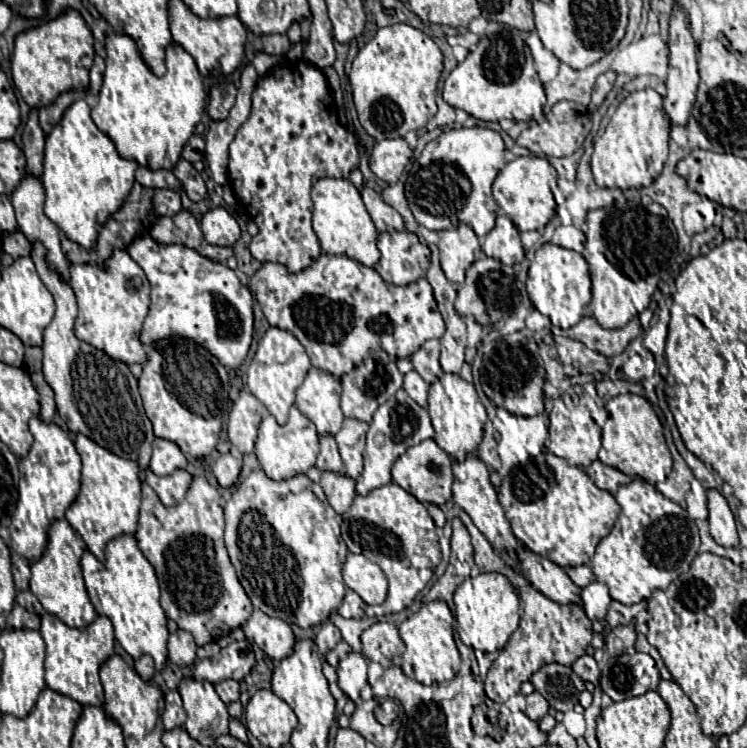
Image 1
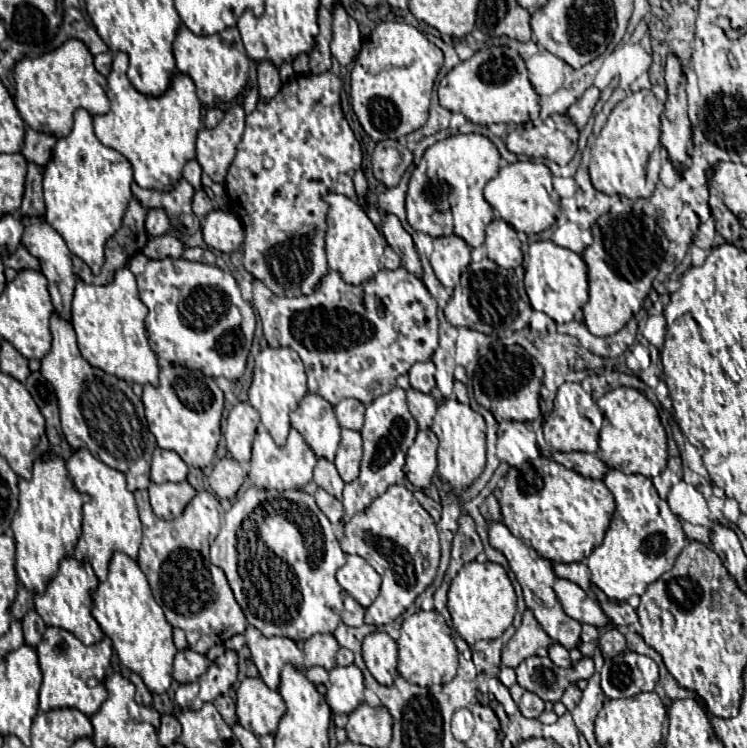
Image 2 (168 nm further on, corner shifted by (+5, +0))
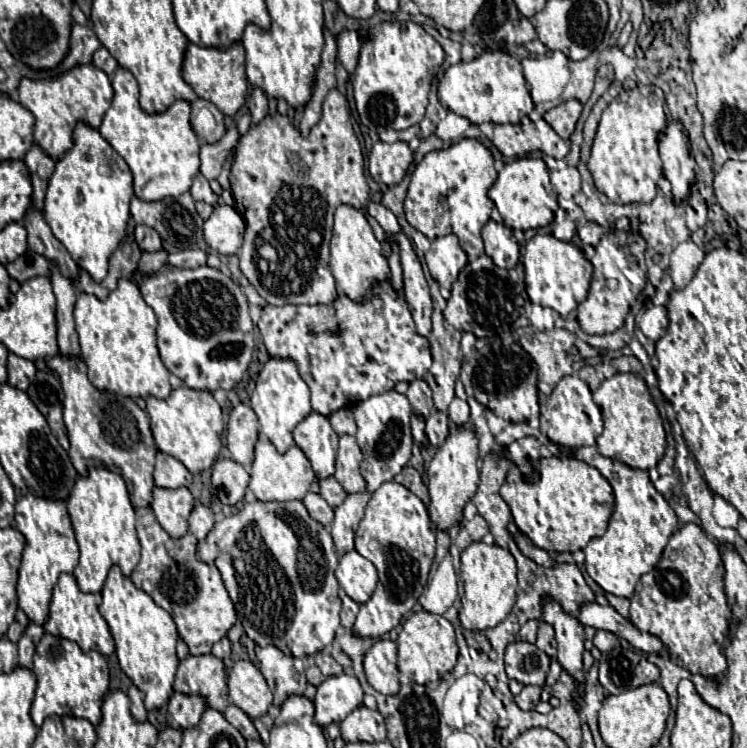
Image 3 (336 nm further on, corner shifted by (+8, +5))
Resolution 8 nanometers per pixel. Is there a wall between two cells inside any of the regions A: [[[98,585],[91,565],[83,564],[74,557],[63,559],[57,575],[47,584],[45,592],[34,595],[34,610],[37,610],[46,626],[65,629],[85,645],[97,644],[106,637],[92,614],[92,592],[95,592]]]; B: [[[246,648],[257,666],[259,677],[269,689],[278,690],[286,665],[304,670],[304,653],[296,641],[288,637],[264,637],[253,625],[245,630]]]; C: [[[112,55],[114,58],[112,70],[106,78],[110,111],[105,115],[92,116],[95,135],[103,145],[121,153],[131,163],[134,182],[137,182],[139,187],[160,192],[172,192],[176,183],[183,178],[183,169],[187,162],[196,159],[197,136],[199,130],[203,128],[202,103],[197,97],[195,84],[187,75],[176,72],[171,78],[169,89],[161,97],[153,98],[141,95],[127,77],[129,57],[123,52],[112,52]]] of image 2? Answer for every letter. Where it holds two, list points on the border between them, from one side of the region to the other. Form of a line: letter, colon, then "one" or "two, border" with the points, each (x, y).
A: one
B: one
C: one

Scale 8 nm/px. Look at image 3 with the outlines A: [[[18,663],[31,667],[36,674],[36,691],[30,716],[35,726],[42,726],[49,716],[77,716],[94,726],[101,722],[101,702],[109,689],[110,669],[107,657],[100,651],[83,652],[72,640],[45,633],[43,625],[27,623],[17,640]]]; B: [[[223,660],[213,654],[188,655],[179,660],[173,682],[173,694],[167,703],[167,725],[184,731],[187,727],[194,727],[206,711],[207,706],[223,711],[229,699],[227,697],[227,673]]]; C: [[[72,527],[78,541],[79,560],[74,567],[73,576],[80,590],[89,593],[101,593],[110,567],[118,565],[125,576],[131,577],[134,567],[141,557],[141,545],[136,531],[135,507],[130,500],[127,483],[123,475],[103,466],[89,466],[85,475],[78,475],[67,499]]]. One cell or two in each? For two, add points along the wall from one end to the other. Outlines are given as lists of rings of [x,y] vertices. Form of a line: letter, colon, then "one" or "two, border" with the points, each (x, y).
A: two, border (45, 633), (35, 645), (35, 650), (32, 654), (32, 667)
B: two, border (173, 691), (202, 694), (207, 705)
C: one

